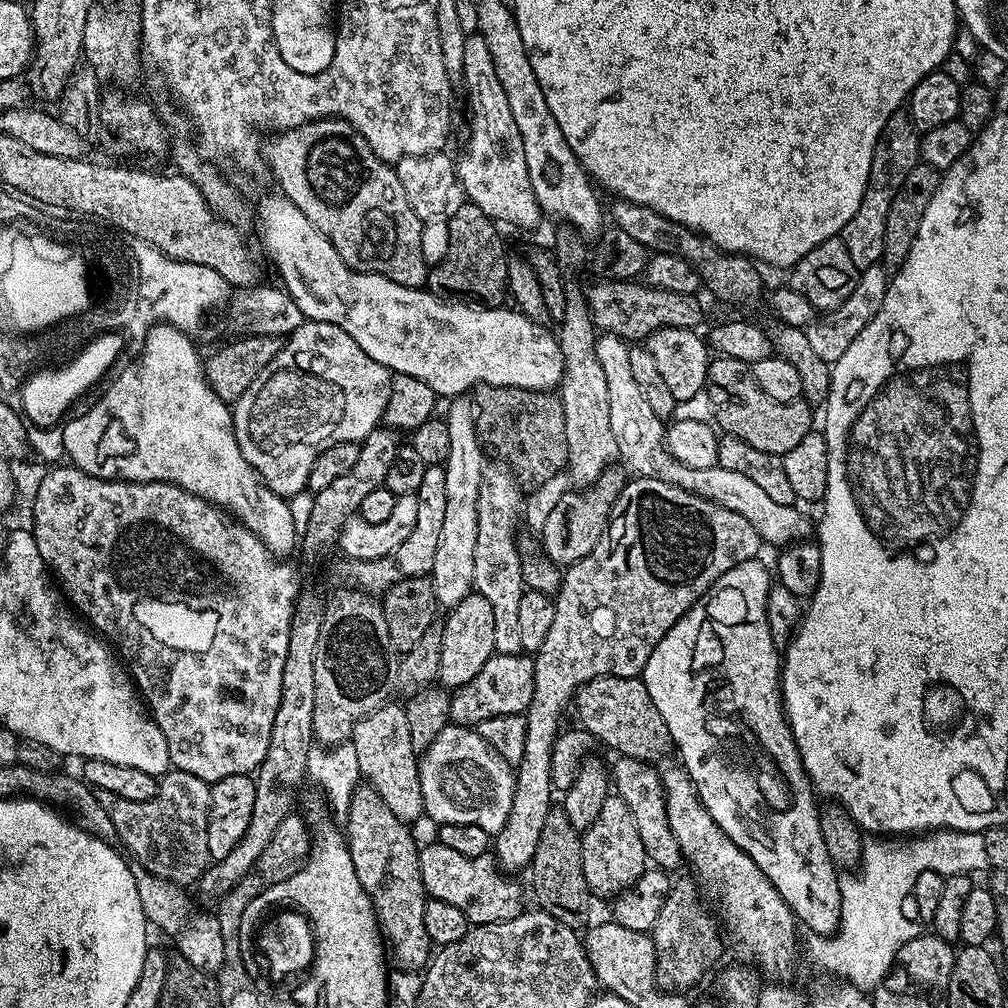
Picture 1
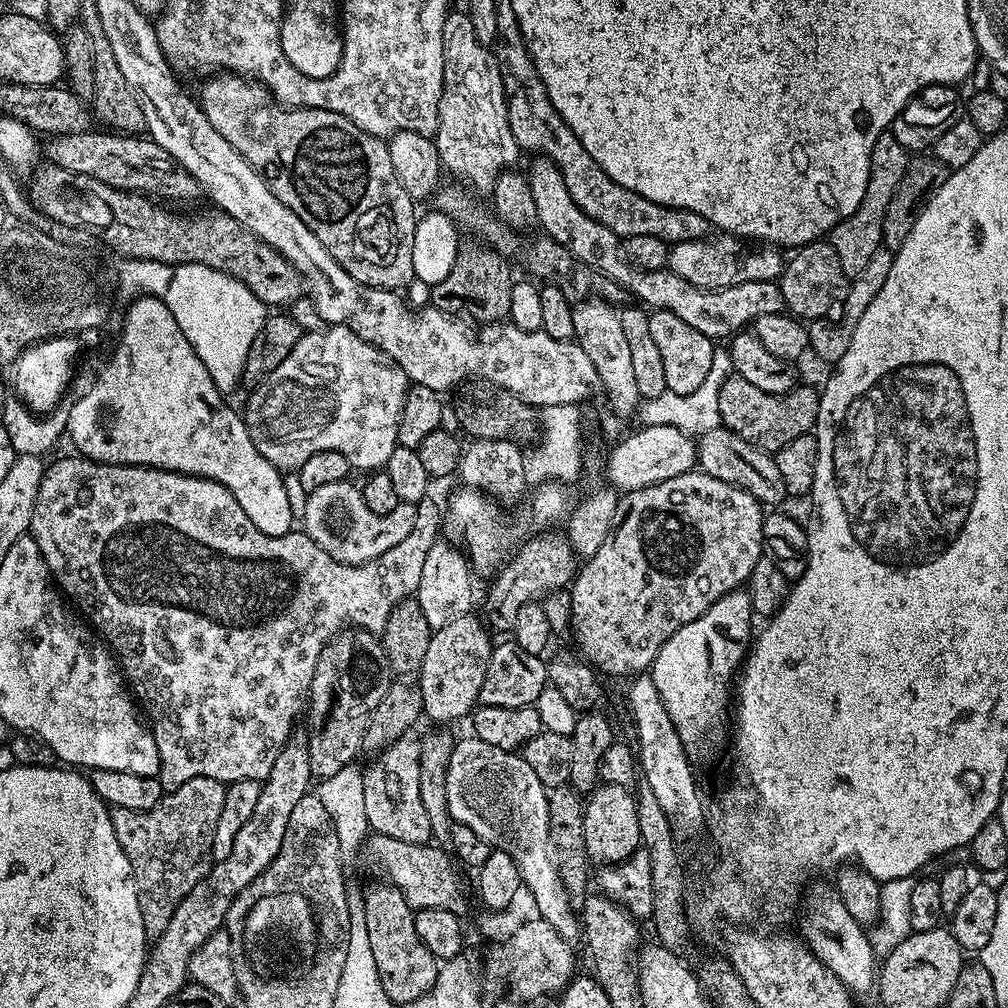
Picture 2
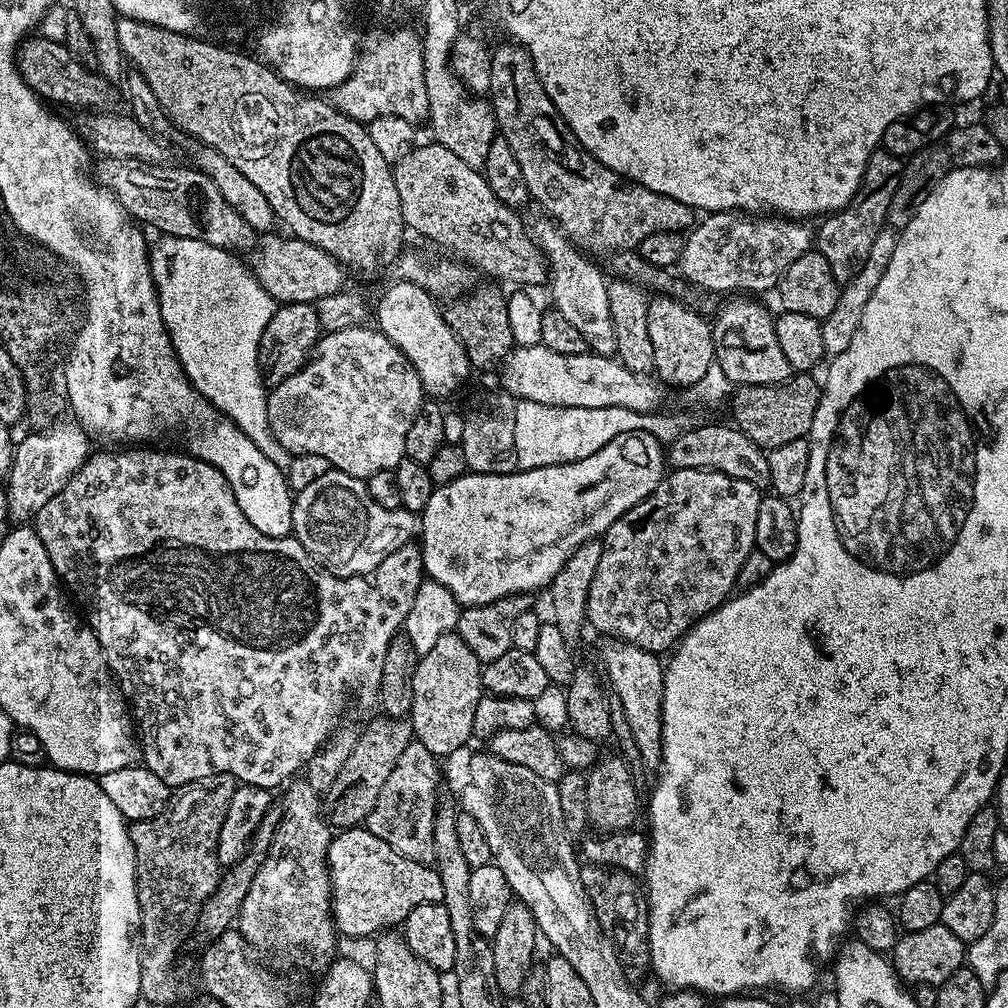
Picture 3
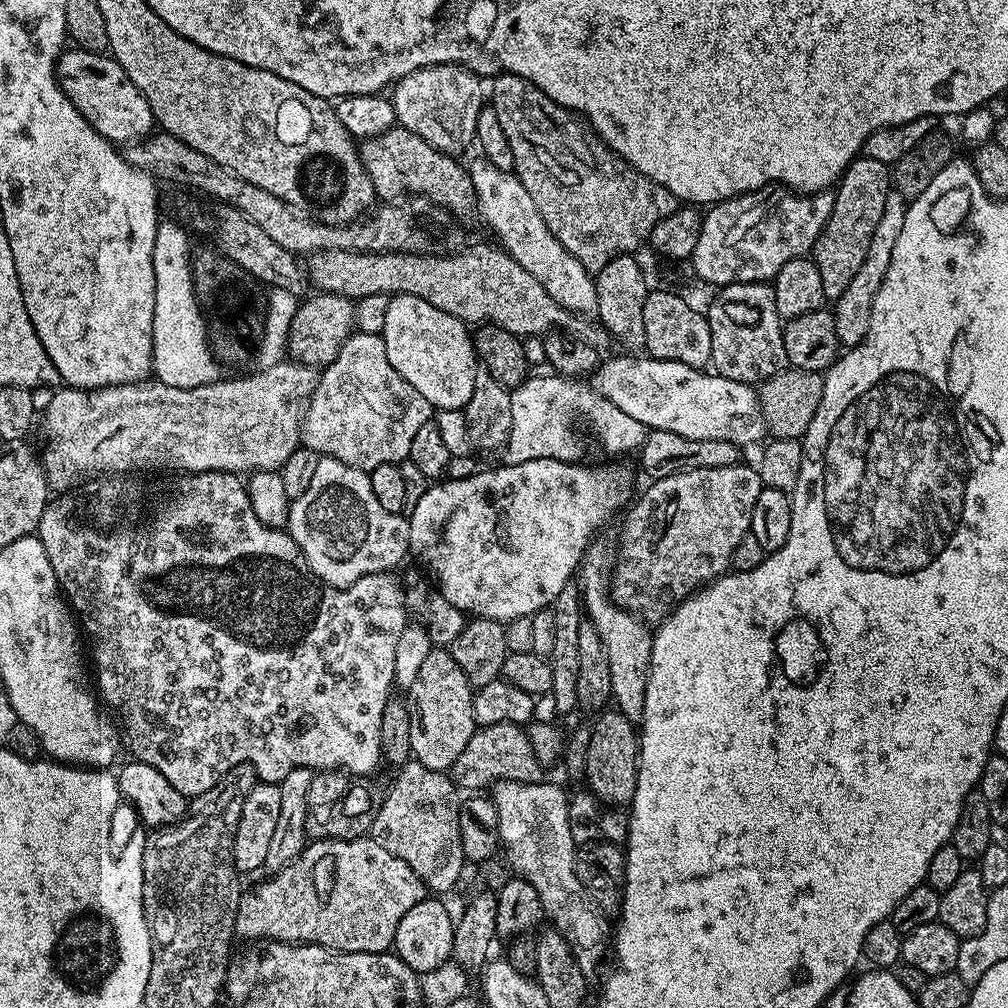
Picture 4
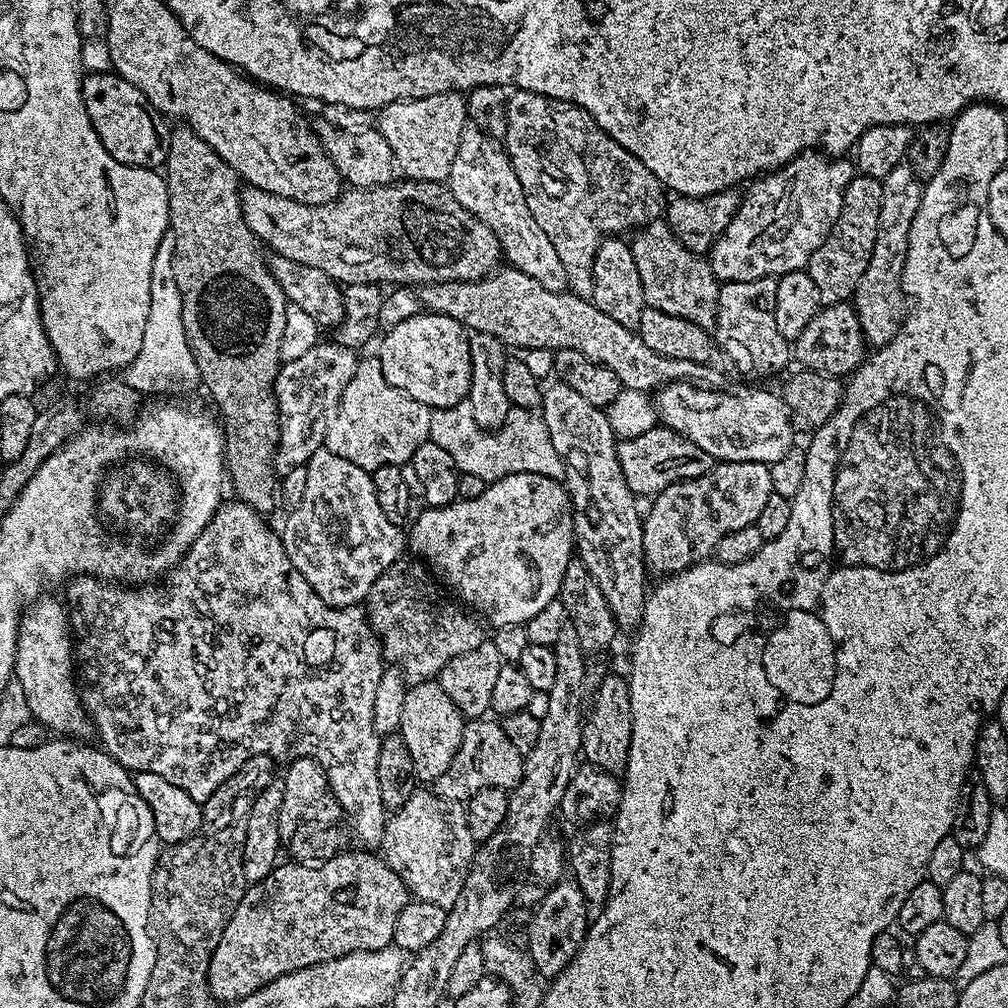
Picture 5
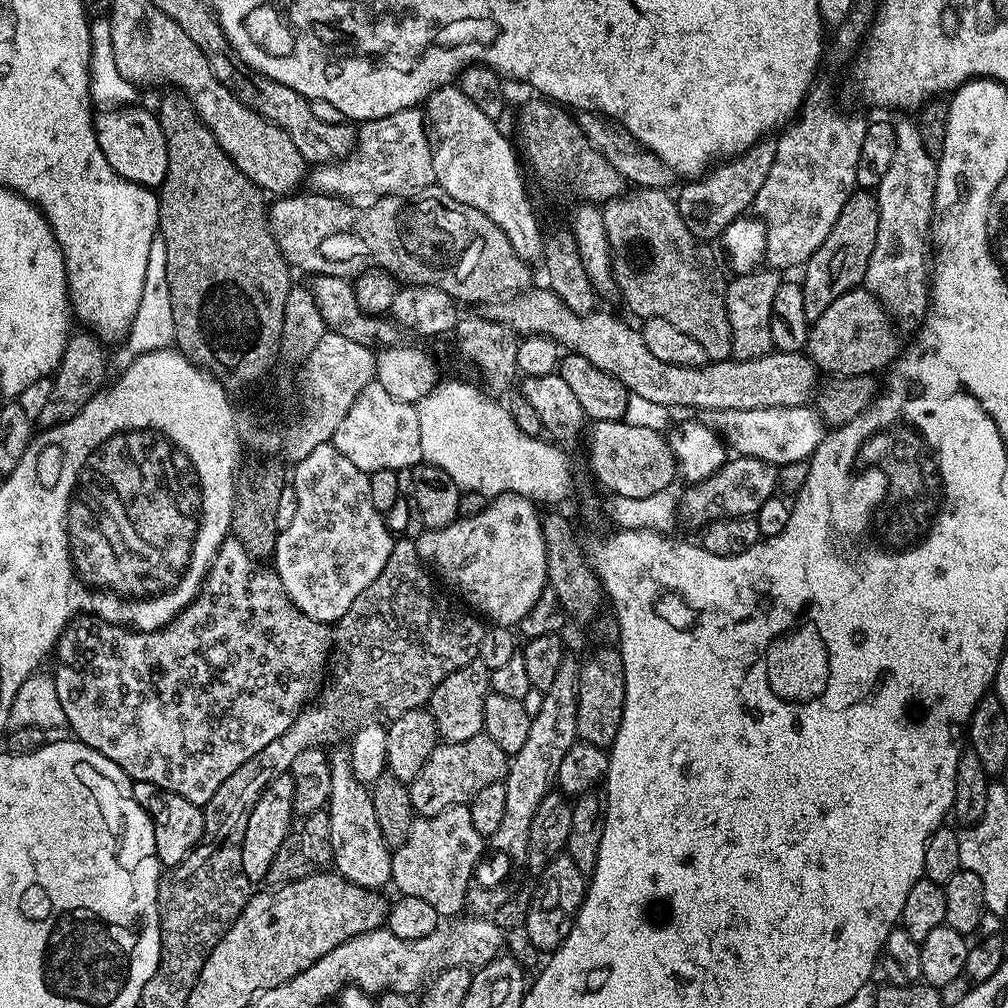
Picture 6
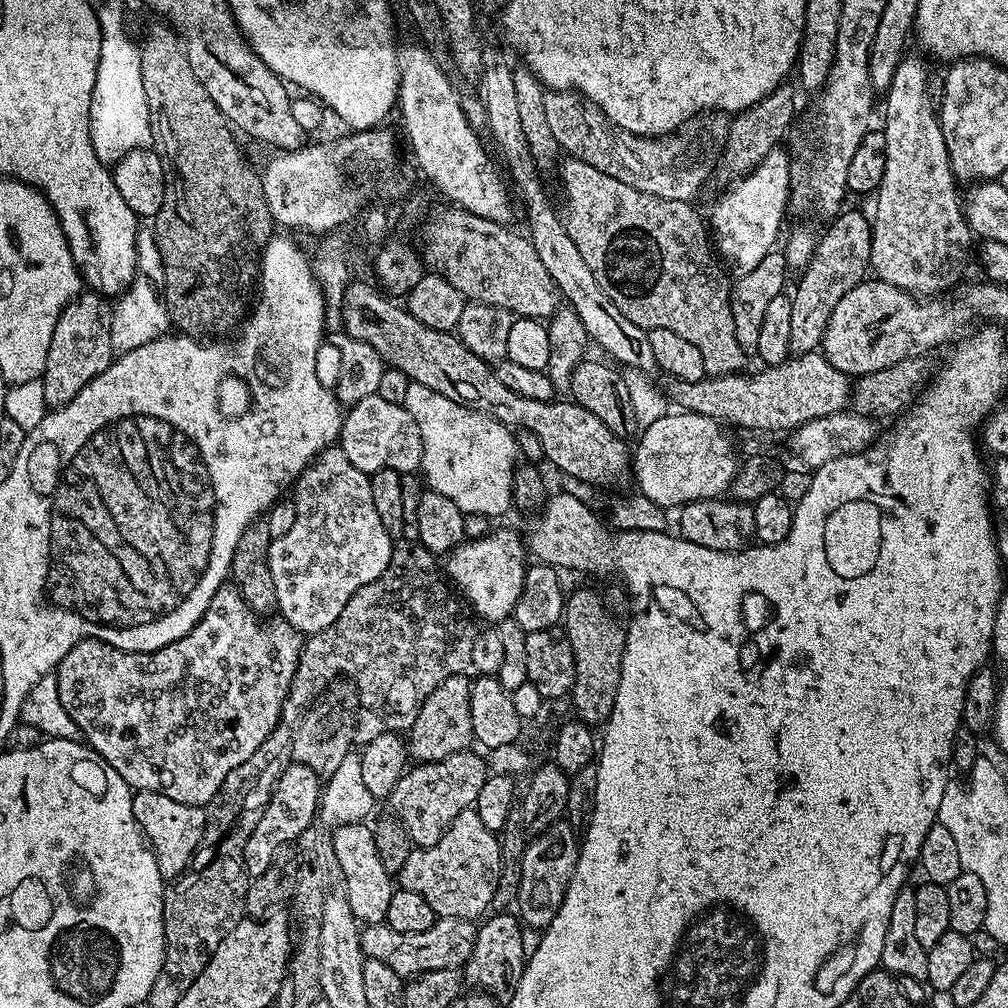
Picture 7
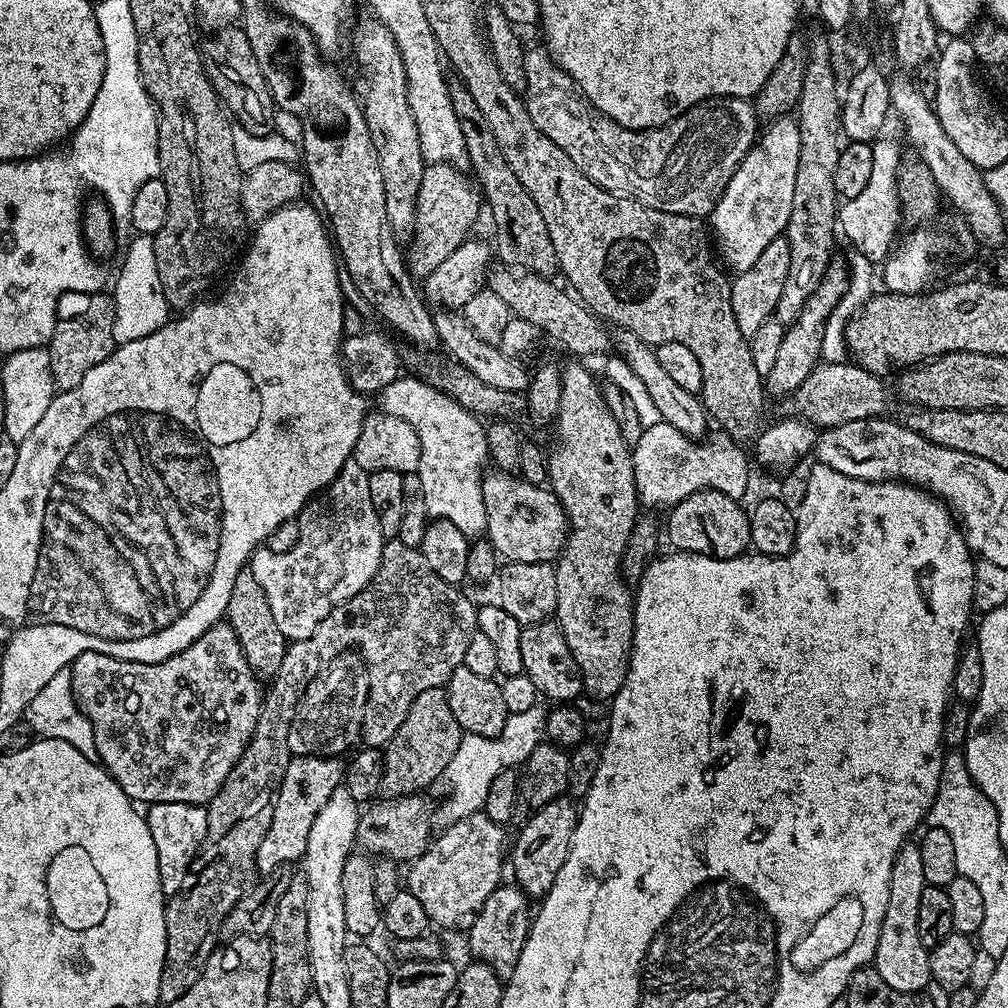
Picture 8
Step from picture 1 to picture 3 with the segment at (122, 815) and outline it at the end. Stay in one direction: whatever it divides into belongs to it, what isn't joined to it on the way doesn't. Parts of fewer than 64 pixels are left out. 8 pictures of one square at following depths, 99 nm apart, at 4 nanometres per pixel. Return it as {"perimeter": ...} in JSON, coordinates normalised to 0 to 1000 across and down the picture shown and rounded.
{"perimeter":[[[215,766],[209,772],[182,783],[179,795],[153,813],[130,814],[127,826],[135,848],[135,886],[139,900],[139,986],[151,996],[171,996],[179,988],[179,980],[171,976],[175,964],[175,943],[193,926],[194,913],[200,899],[218,877],[220,862],[216,857],[216,823],[224,812],[224,800],[236,775],[227,766]]]}

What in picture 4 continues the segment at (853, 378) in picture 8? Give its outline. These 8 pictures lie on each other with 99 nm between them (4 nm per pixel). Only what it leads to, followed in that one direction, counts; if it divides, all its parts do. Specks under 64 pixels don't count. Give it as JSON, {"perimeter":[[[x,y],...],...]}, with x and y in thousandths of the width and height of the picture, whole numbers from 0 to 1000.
{"perimeter":[[[476,242],[472,250],[453,248],[438,254],[422,254],[416,250],[312,250],[305,255],[304,274],[309,281],[311,278],[314,282],[317,290],[344,294],[350,300],[367,292],[379,292],[386,296],[410,293],[459,317],[464,323],[489,321],[517,335],[539,334],[546,329],[563,327],[585,341],[594,342],[595,336],[600,336],[601,330],[594,320],[583,321],[587,319],[563,310],[554,300],[550,300],[550,296],[538,288],[530,272],[522,272],[522,268],[518,268],[518,264],[514,264],[514,260],[510,260],[510,256],[498,245],[488,242]]]}

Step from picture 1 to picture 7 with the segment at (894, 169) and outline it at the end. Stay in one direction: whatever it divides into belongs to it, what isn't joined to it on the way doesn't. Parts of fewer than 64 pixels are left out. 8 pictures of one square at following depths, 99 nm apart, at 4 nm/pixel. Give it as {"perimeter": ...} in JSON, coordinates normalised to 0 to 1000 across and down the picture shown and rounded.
{"perimeter":[[[834,209],[820,223],[821,226],[810,241],[810,251],[805,261],[797,267],[794,283],[785,291],[786,313],[784,343],[787,350],[809,349],[816,342],[819,319],[823,319],[823,312],[827,312],[827,304],[835,297],[839,288],[847,288],[853,279],[862,273],[865,257],[865,223],[862,215],[853,210]]]}

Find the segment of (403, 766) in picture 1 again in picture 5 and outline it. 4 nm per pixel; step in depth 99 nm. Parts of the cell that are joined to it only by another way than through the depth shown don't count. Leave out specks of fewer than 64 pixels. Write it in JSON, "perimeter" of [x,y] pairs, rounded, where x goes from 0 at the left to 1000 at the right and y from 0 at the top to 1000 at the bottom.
{"perimeter":[[[412,784],[399,800],[390,805],[381,814],[381,826],[376,844],[380,853],[385,856],[387,863],[399,871],[406,886],[414,893],[431,895],[431,899],[446,902],[457,886],[458,877],[462,874],[467,849],[473,841],[473,834],[468,832],[466,819],[462,815],[462,801],[457,795],[446,795],[433,789],[429,784],[418,786]]]}

